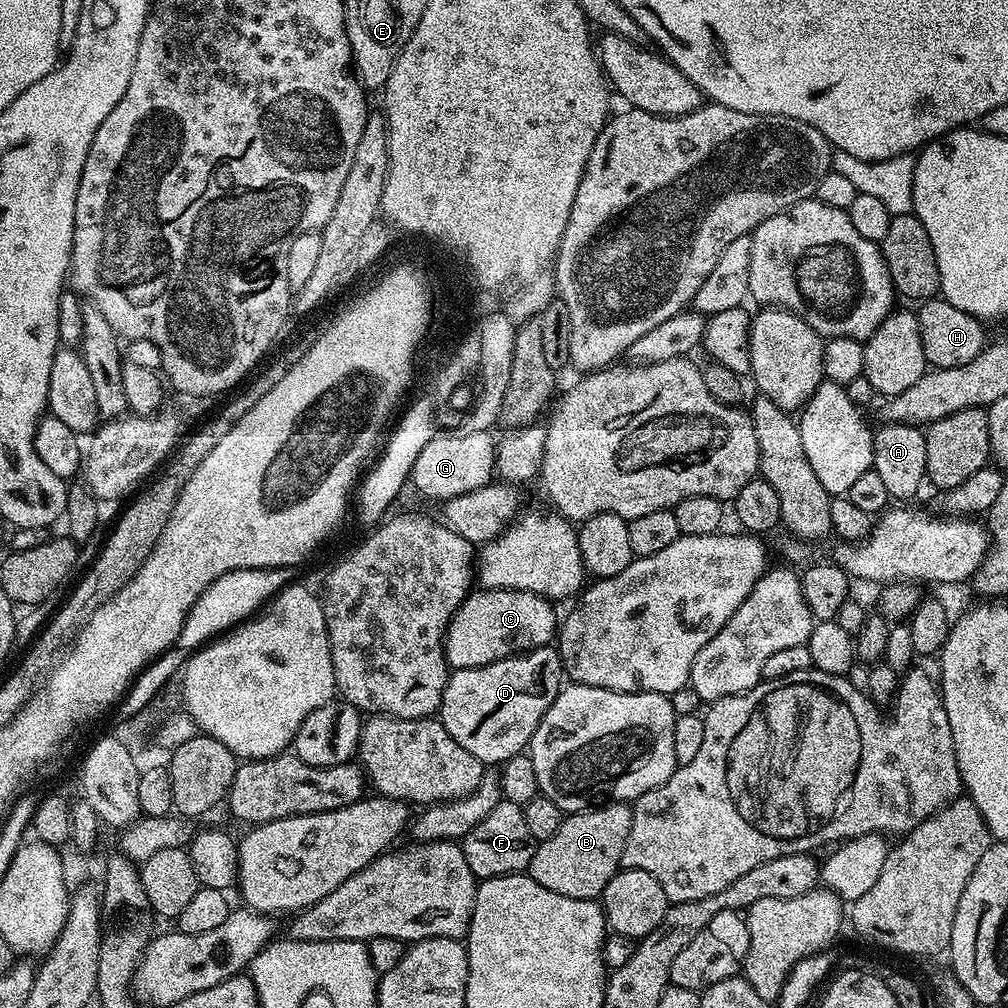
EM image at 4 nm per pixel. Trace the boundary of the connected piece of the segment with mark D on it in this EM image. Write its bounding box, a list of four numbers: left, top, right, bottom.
[438,646,565,766]

